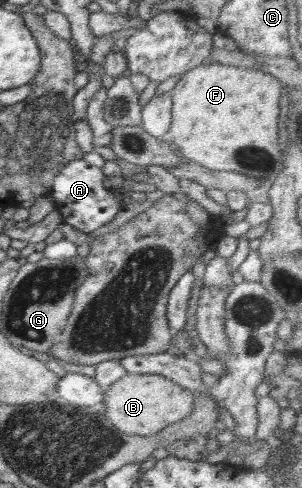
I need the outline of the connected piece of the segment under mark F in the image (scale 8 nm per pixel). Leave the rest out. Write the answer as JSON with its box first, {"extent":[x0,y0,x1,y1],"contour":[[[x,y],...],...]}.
{"extent":[168,63,285,180],"contour":[[[213,63],[199,65],[183,74],[170,93],[172,96],[172,123],[168,139],[180,156],[198,163],[212,171],[233,171],[257,180],[274,179],[279,176],[285,164],[279,151],[279,99],[282,84],[267,71],[255,71],[245,67],[233,67]]]}

